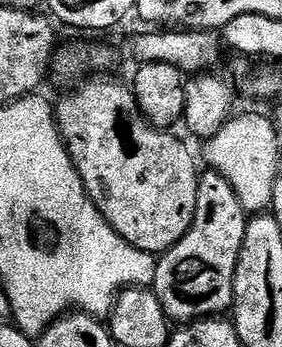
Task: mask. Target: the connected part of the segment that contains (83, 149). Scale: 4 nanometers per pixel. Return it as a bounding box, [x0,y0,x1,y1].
[55,77,199,253]

